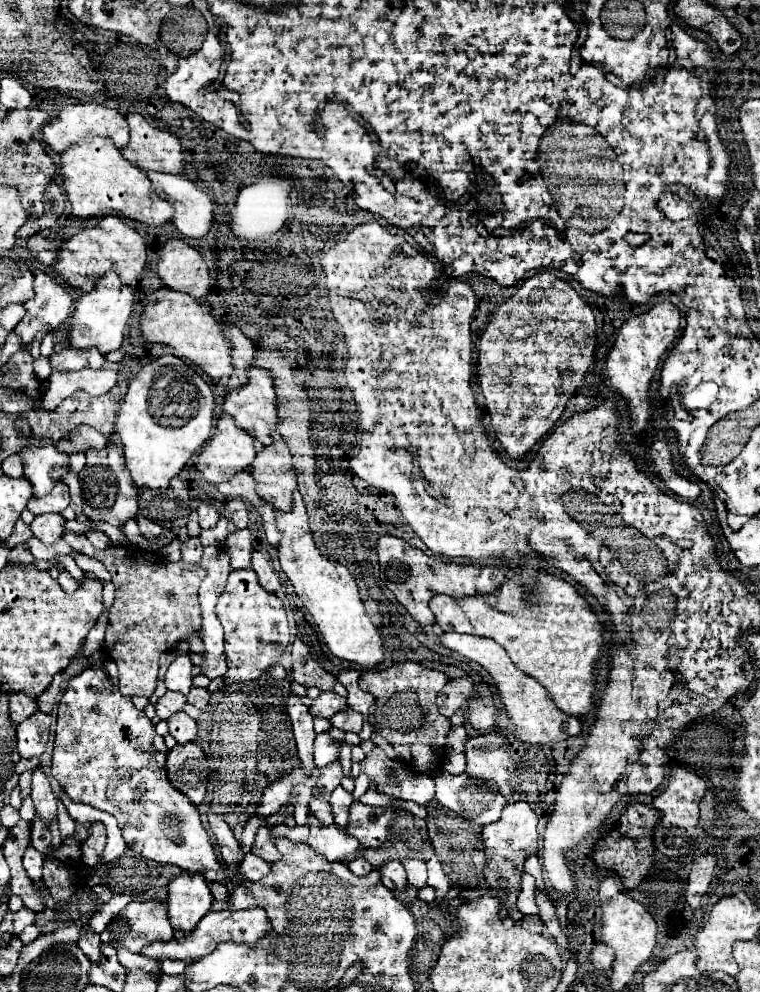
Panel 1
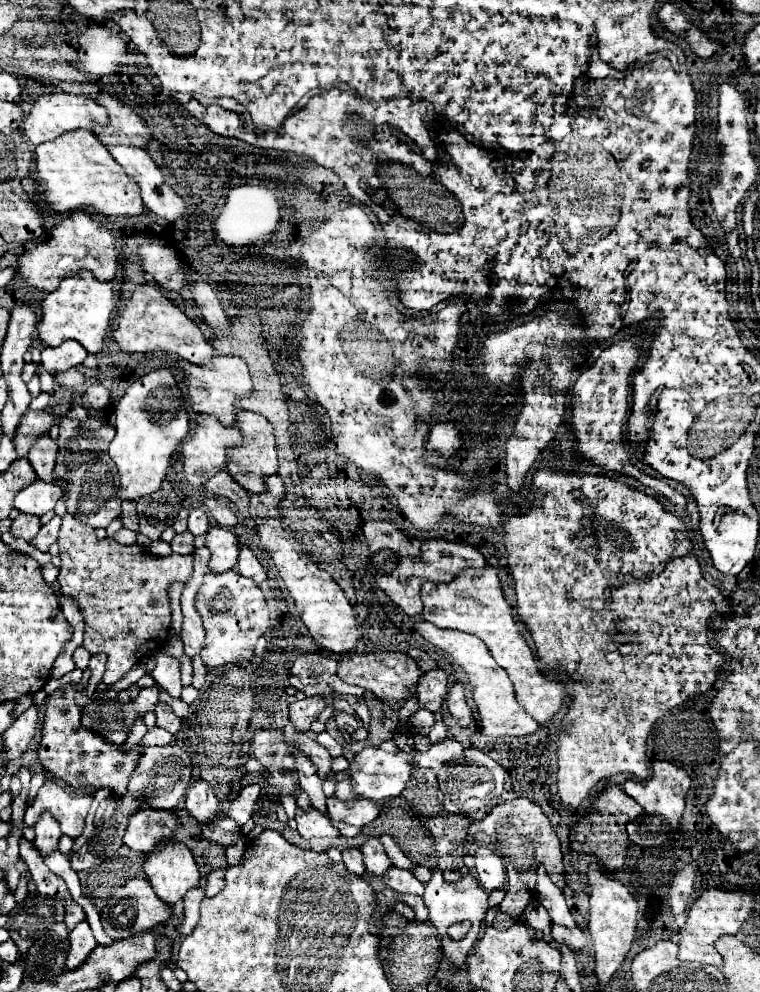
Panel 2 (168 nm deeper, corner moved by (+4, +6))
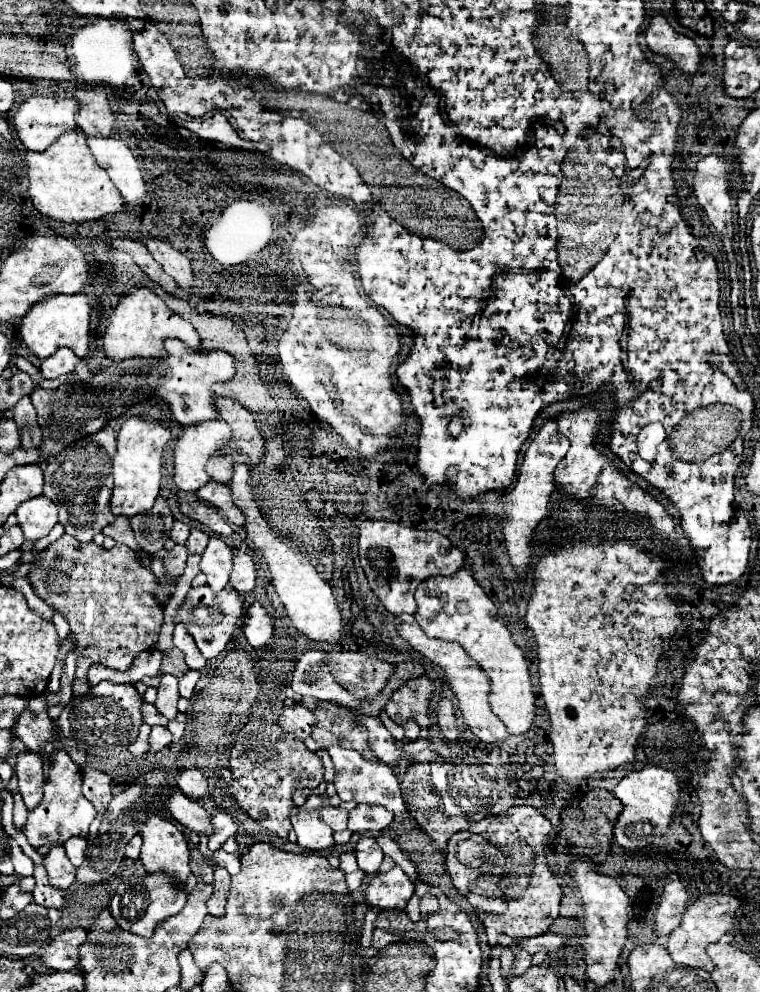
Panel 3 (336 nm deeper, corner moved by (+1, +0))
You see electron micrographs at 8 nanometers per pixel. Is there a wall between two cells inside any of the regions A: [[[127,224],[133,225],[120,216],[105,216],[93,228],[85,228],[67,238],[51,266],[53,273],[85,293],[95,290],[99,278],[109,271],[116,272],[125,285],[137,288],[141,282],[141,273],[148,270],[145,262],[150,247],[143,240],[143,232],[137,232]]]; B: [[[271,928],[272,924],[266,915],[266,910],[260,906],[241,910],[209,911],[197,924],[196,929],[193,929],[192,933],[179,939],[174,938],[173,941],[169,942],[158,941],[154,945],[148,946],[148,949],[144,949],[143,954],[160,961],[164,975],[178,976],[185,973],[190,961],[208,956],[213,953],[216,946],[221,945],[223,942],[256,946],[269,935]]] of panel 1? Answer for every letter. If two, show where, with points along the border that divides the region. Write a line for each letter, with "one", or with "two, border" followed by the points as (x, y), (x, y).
A: one
B: two, border (160, 961), (168, 957), (182, 959), (188, 964)

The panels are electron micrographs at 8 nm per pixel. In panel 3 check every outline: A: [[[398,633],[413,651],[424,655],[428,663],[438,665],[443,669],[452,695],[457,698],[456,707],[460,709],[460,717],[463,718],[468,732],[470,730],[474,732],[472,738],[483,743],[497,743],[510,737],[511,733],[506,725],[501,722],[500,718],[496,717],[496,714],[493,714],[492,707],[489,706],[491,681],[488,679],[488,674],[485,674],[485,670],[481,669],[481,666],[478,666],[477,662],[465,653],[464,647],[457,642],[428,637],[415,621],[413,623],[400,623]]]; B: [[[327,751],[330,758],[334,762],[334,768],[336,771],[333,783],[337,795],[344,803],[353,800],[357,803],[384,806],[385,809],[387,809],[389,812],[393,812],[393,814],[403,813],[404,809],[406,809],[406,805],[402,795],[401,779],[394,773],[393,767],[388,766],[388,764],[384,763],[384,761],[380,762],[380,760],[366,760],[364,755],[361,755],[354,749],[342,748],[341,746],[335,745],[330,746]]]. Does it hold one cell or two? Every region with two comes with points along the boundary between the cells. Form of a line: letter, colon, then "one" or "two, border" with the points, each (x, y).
A: one
B: one

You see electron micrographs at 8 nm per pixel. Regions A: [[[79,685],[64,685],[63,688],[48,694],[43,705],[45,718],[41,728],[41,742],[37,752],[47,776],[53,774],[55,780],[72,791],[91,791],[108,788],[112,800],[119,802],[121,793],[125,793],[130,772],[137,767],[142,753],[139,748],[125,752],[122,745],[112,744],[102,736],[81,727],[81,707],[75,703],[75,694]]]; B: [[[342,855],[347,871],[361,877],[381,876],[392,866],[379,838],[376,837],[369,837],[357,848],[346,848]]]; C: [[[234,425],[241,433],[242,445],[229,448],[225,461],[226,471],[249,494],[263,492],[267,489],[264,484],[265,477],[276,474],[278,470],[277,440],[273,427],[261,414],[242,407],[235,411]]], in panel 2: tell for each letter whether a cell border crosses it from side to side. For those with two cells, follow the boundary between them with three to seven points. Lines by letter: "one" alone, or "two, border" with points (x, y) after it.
A: one
B: two, border (358, 847), (361, 854), (361, 862), (367, 875)
C: one

